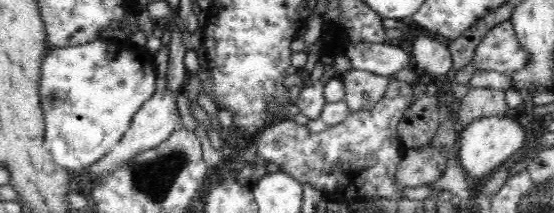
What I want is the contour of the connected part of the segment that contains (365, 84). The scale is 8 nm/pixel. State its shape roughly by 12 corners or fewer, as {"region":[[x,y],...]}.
{"region":[[351,69],[343,74],[352,112],[375,107],[389,77]]}

